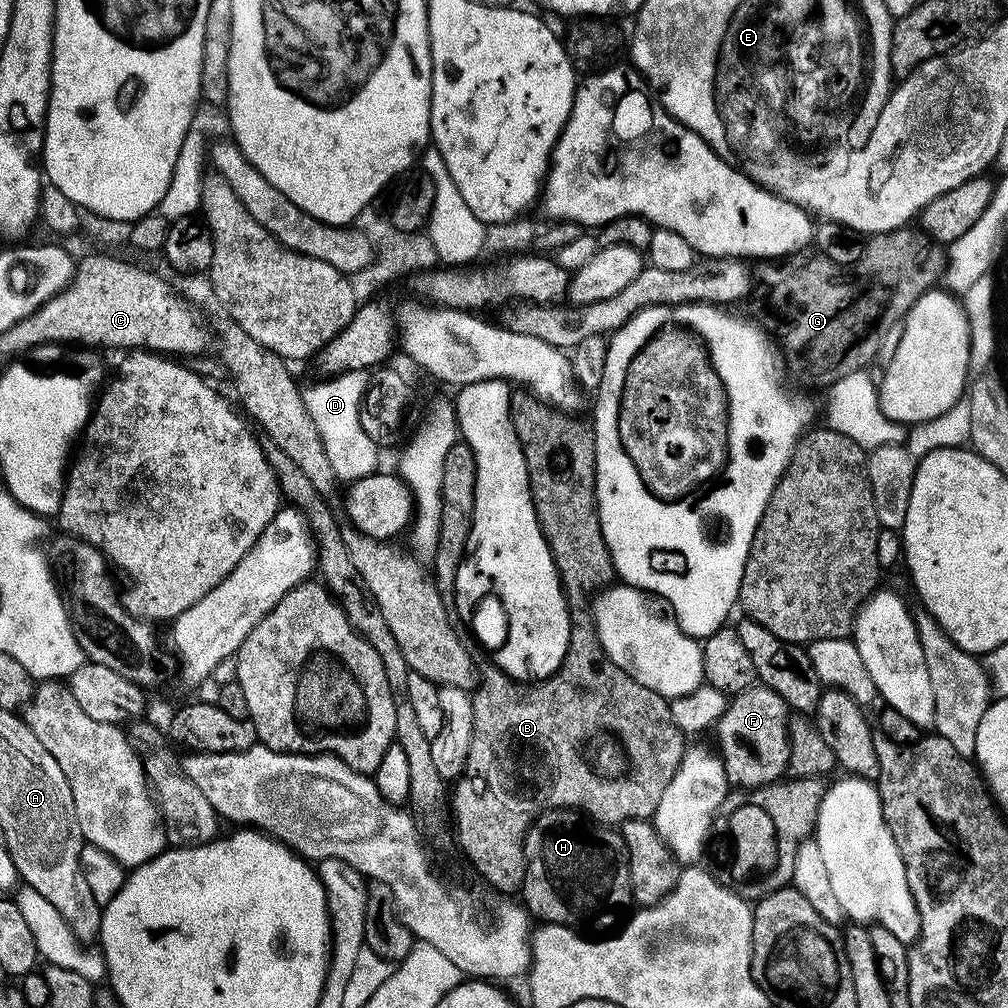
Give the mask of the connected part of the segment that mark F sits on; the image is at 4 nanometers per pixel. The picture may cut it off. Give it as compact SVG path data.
M762 683L751 684L731 697L728 709L716 723L714 735L720 743L718 755L724 764L729 785L736 790L761 788L775 784L788 772L790 742L788 741L788 703Z

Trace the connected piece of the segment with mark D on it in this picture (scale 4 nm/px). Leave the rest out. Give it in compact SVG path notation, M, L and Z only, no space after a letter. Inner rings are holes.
M362 370L341 372L331 378L320 378L317 384L303 389L306 410L310 410L310 418L314 418L314 426L318 426L318 434L322 434L322 446L326 446L326 458L330 458L330 466L334 466L337 481L351 482L358 478L366 478L377 471L380 460L378 445L362 430L360 421L360 403L364 401L364 391L368 385L369 373Z

